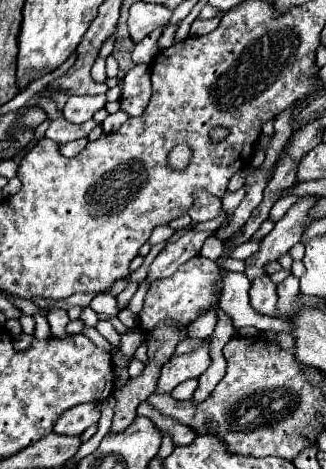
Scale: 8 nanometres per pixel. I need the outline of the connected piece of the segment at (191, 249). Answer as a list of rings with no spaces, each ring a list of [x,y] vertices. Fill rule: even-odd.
[[[187,233],[183,235],[177,243],[173,245],[167,245],[159,255],[157,259],[151,263],[149,267],[149,279],[155,281],[155,279],[161,279],[161,277],[169,277],[177,271],[179,265],[183,265],[185,261],[189,261],[191,257],[199,255],[201,251],[201,245],[205,241],[209,233]]]

